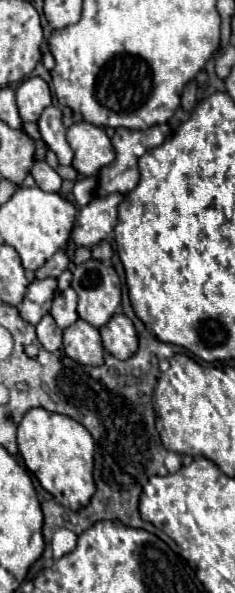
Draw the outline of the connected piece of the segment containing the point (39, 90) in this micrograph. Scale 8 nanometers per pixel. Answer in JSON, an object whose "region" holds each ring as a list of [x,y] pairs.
{"region":[[[27,77],[17,89],[17,107],[21,119],[37,121],[47,105],[51,105],[49,85],[41,77]]]}

